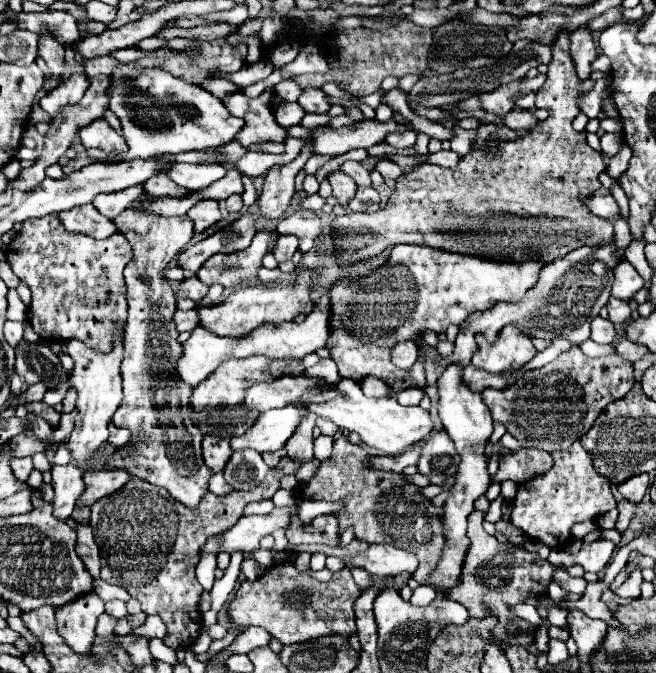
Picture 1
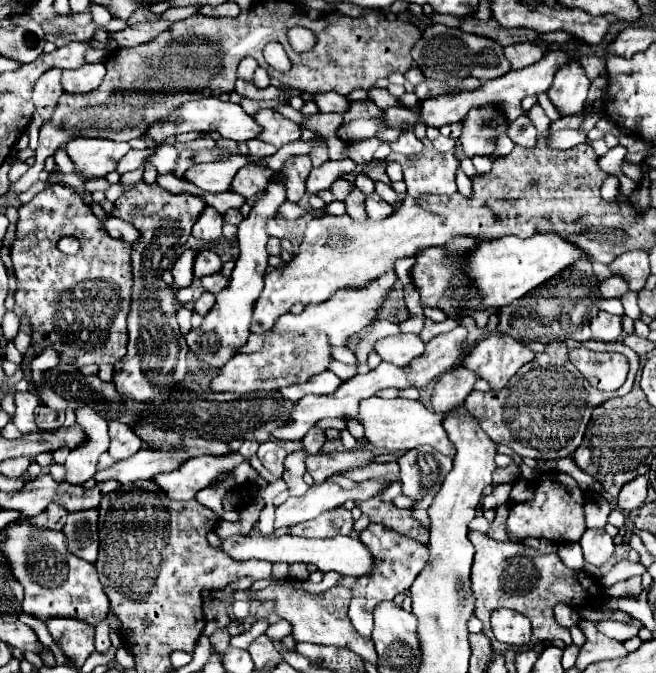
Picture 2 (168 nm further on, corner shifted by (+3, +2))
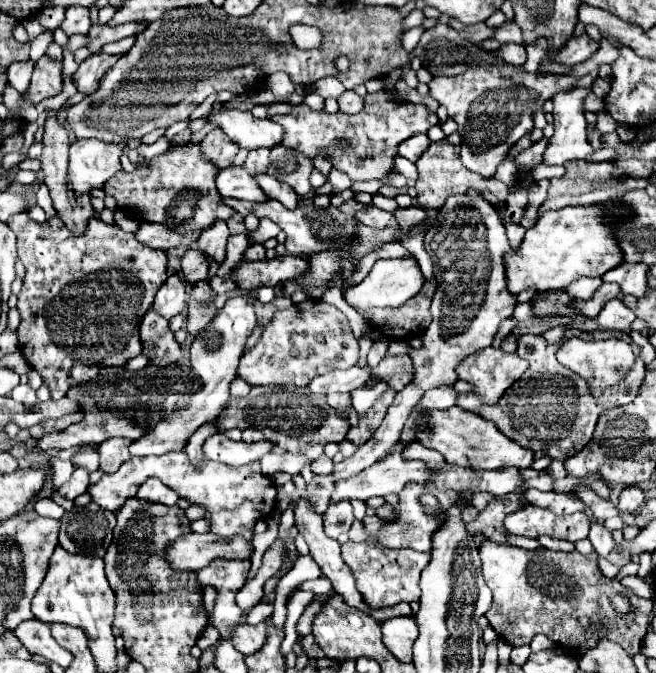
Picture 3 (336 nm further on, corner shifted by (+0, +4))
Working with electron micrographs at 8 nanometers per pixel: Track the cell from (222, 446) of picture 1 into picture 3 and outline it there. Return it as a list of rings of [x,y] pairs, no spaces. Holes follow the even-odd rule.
[[[145,480],[141,486],[139,486],[139,492],[137,492],[137,498],[139,500],[145,500],[145,502],[161,502],[161,504],[167,504],[167,506],[175,506],[179,496],[175,496],[175,492],[171,492],[171,488],[167,488],[167,484],[163,486],[161,480]]]

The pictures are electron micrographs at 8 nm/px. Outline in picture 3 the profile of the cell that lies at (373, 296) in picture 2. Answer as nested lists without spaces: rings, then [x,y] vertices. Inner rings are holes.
[[[403,258],[403,260],[377,260],[371,268],[371,272],[367,274],[367,278],[357,284],[357,286],[349,286],[343,292],[343,298],[349,306],[357,308],[359,312],[369,312],[371,308],[397,308],[401,304],[405,304],[409,298],[413,298],[421,286],[423,286],[425,278],[419,270],[419,264],[415,258]]]

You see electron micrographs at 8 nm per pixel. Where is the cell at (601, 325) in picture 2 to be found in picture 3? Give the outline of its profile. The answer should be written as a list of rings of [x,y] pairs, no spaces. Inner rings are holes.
[[[611,300],[603,306],[595,322],[601,330],[631,330],[631,322],[635,320],[635,314],[631,308],[627,308],[621,300]]]

